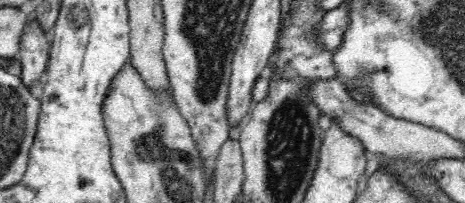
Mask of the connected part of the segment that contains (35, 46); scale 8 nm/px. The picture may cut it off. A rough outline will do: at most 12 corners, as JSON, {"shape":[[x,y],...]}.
{"shape":[[36,20],[20,41],[20,79],[28,89],[47,69],[51,39]]}

